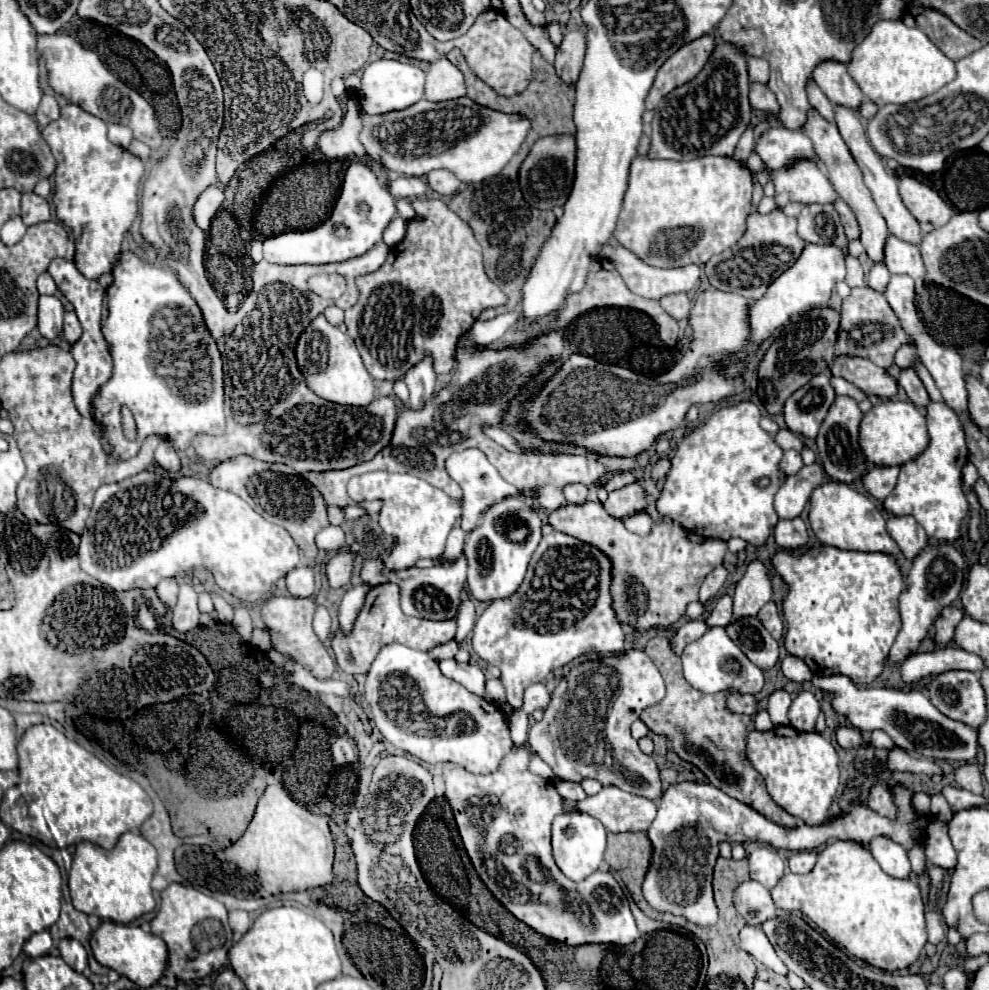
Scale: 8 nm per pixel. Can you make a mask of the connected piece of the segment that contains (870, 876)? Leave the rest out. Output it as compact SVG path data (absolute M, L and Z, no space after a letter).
M833 840L819 852L819 860L809 874L785 874L779 884L771 890L773 902L783 910L799 910L809 916L827 936L845 946L853 956L865 960L887 972L909 968L927 944L925 928L925 902L919 886L909 878L891 878L881 870L877 860L867 848L851 840Z

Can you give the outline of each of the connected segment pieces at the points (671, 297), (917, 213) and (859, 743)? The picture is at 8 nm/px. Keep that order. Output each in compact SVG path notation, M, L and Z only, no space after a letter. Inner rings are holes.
M667 294L667 296L663 296L659 302L661 302L663 310L665 310L669 316L673 316L675 320L681 320L681 318L687 318L687 316L689 316L691 300L687 298L687 294Z
M911 176L901 178L899 194L909 212L919 222L931 222L933 226L943 226L953 216L951 206L933 188Z
M841 726L837 730L837 742L841 748L869 748L871 744L863 740L861 730L853 728L853 726Z

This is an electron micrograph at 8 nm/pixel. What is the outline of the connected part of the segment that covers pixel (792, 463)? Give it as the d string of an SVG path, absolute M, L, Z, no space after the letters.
M785 450L783 462L781 462L781 470L783 470L783 474L795 474L797 470L801 470L801 466L803 466L801 454L799 454L797 450Z

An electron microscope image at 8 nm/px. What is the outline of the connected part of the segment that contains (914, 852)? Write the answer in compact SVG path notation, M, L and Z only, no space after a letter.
M915 842L911 846L911 850L907 852L907 856L909 856L909 862L911 862L913 872L921 874L923 868L925 868L925 846L923 846L923 842Z

